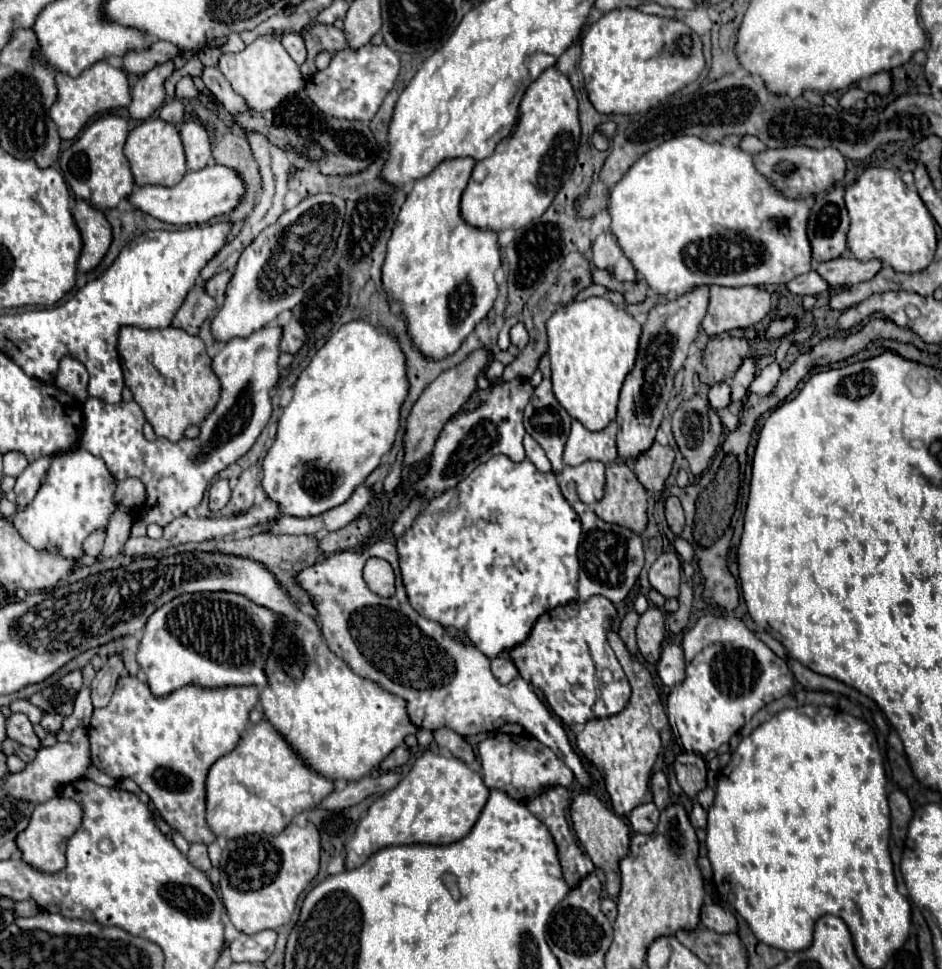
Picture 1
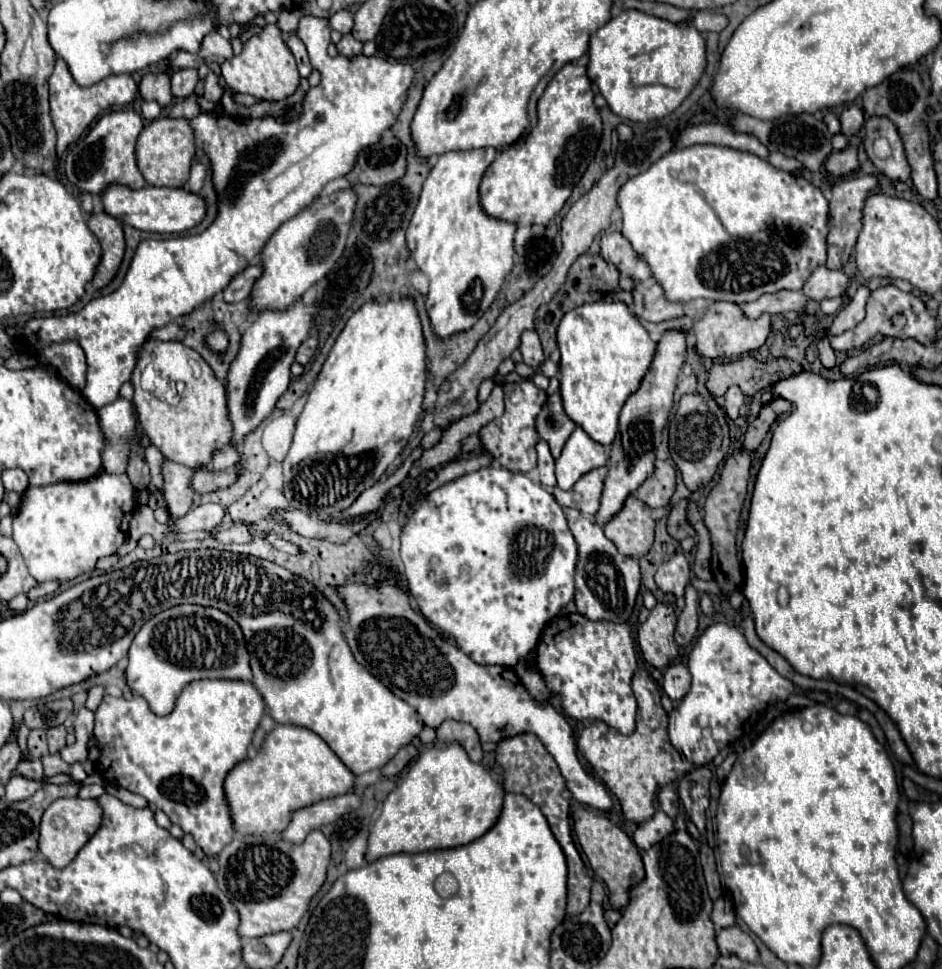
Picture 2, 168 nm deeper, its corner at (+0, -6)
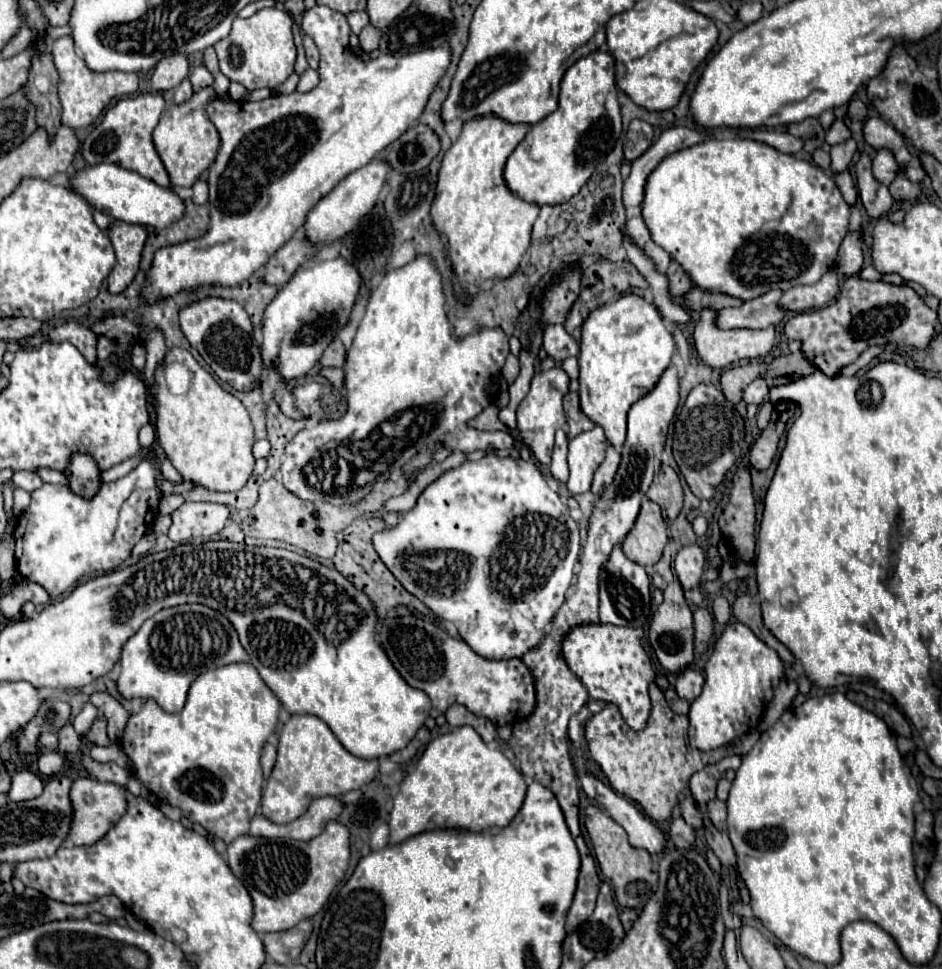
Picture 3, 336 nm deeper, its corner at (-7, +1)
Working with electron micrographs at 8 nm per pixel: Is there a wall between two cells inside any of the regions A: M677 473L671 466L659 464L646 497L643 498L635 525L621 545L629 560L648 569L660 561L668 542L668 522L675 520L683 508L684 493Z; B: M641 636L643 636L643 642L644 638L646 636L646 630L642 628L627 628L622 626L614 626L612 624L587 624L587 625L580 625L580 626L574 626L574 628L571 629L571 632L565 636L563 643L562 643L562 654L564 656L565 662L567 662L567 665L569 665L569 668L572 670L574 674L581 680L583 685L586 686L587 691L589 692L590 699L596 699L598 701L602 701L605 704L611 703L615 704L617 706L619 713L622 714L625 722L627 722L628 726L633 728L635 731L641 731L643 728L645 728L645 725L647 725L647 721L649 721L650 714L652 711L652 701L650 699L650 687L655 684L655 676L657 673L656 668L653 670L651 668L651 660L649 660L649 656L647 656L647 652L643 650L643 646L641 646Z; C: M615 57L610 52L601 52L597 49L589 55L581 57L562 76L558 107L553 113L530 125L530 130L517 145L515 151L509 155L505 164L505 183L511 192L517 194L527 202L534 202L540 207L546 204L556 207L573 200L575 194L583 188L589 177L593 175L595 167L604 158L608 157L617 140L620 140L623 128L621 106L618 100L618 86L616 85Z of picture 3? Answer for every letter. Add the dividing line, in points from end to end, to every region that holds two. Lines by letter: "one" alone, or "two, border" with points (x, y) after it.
A: two, border (645, 497), (648, 497), (660, 507), (667, 522)
B: one
C: one

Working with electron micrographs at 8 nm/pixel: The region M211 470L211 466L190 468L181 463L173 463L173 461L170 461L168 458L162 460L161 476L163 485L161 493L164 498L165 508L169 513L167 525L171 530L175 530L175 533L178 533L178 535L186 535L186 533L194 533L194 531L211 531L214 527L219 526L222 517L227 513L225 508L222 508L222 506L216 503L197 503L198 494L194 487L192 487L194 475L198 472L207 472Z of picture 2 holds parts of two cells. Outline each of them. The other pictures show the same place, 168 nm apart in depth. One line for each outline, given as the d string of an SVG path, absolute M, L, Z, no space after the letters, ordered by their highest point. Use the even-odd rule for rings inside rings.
M168 458L162 460L161 476L163 485L161 493L169 517L182 518L197 503L198 494L192 487L194 475L198 472L211 471L211 466L190 468L181 463L173 463Z
M196 503L184 517L178 519L169 517L167 525L178 535L186 535L194 531L211 531L219 526L226 513L225 508L216 503Z

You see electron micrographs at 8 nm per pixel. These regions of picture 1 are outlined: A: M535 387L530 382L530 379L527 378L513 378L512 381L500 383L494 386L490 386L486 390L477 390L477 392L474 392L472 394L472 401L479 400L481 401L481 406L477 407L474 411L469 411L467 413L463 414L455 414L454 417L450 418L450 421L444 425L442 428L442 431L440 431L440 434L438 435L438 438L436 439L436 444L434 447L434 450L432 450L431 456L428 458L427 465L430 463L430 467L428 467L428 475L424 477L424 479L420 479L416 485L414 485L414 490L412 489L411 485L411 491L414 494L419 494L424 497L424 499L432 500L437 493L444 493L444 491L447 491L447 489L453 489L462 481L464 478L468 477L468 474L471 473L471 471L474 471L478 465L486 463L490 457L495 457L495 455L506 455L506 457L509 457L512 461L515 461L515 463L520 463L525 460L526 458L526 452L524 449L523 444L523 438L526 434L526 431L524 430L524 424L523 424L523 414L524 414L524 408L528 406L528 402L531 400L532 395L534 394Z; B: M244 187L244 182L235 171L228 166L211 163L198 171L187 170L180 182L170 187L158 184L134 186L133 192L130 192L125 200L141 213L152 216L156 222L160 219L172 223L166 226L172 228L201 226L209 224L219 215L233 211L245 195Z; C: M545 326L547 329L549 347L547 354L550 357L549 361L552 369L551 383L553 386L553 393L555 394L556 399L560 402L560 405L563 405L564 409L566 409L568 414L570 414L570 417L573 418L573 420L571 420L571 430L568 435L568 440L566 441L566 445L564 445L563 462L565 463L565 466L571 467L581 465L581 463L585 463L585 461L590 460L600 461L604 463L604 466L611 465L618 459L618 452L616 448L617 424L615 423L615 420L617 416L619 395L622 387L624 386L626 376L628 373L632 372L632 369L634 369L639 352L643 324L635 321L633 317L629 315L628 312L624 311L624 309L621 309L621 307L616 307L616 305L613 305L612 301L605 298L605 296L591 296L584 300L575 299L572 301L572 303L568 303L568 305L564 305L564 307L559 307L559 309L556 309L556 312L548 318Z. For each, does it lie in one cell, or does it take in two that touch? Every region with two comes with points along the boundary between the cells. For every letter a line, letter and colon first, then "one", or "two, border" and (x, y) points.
A: one
B: one
C: two, border (573, 419), (576, 418), (592, 431), (600, 430), (609, 422), (614, 422)

